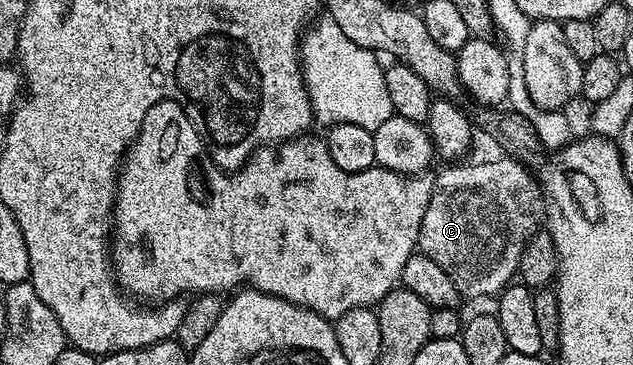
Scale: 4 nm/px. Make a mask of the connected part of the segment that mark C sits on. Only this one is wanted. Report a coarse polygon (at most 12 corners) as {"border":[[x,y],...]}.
{"border":[[511,155],[432,182],[419,252],[495,298],[546,217]]}

